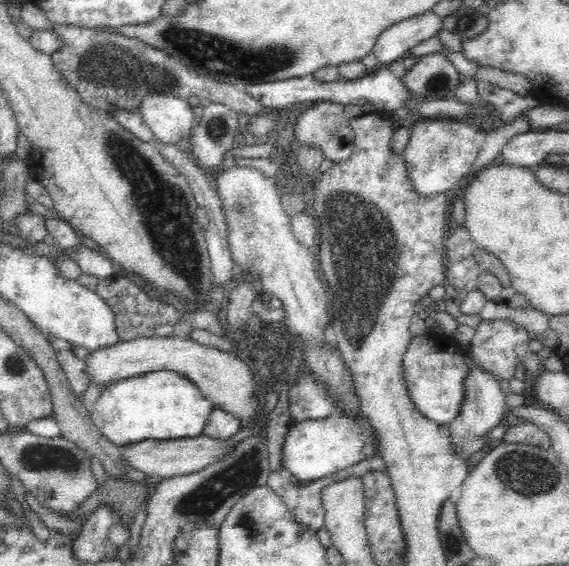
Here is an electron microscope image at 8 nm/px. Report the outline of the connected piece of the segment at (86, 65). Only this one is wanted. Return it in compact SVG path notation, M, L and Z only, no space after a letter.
M51 22L51 27L59 38L62 47L51 53L51 62L69 87L79 92L81 102L95 109L113 113L117 109L139 114L139 106L146 95L152 93L173 94L187 100L192 95L203 103L217 102L226 105L240 114L249 117L264 116L266 110L257 100L245 94L241 87L209 80L197 74L175 58L146 45L138 39L105 28L87 28L71 24Z

